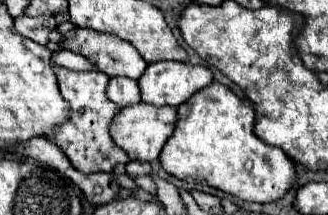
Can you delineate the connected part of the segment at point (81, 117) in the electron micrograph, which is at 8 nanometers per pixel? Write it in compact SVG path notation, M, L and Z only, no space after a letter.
M53 65L53 71L57 75L57 81L59 81L59 91L63 95L63 99L67 99L67 103L71 105L71 117L69 121L65 121L63 125L57 125L53 129L51 135L47 135L49 141L53 141L71 161L71 165L81 171L81 173L97 173L97 171L113 171L113 167L117 163L127 163L129 157L127 153L113 141L111 137L111 123L115 119L115 115L121 111L121 107L117 105L111 105L109 97L105 97L105 89L109 85L109 77L101 71L71 71L71 69L65 69L65 67L59 67L59 65Z

